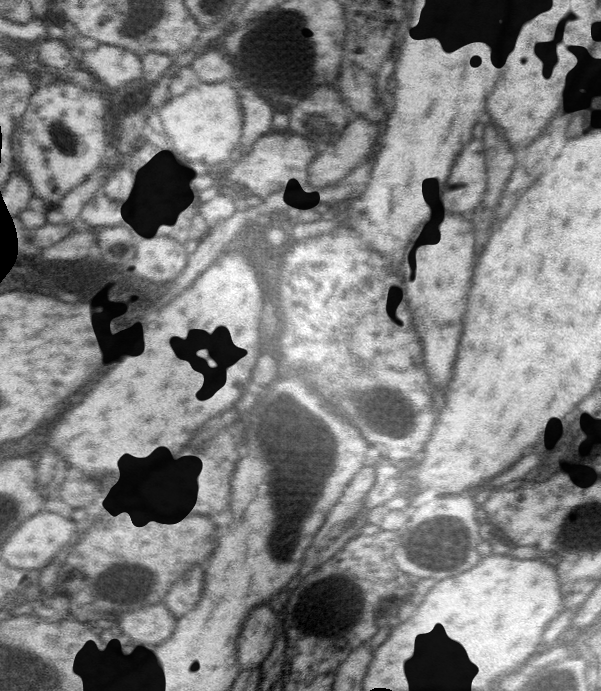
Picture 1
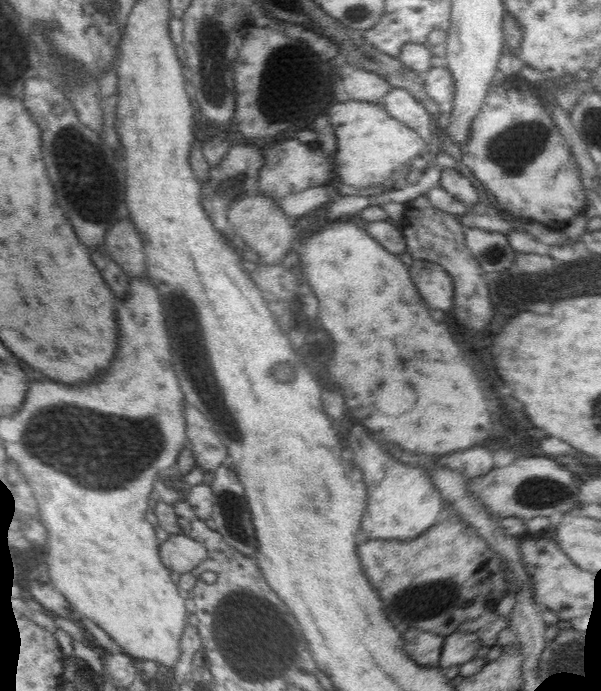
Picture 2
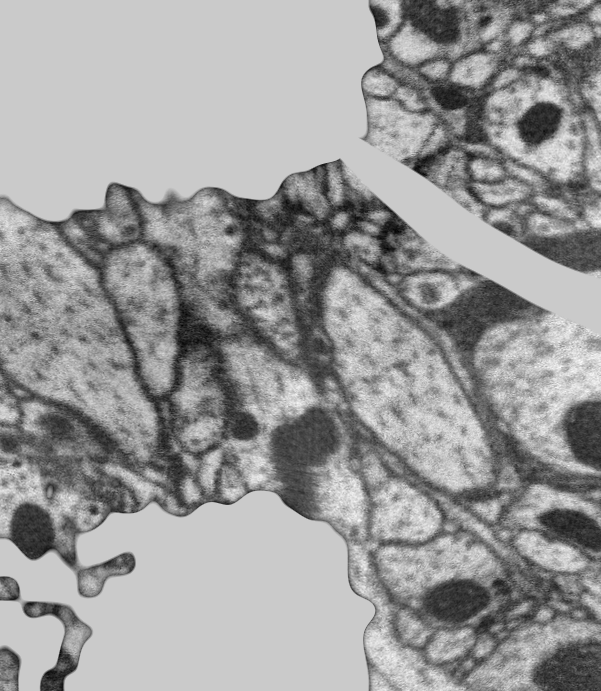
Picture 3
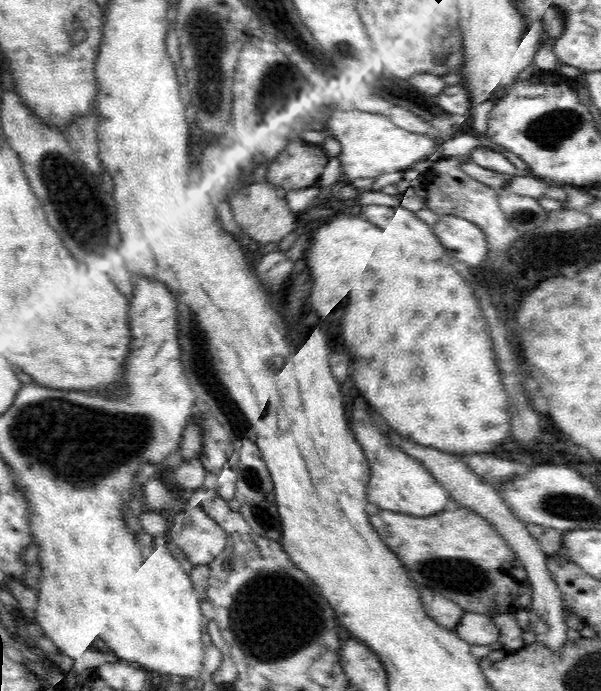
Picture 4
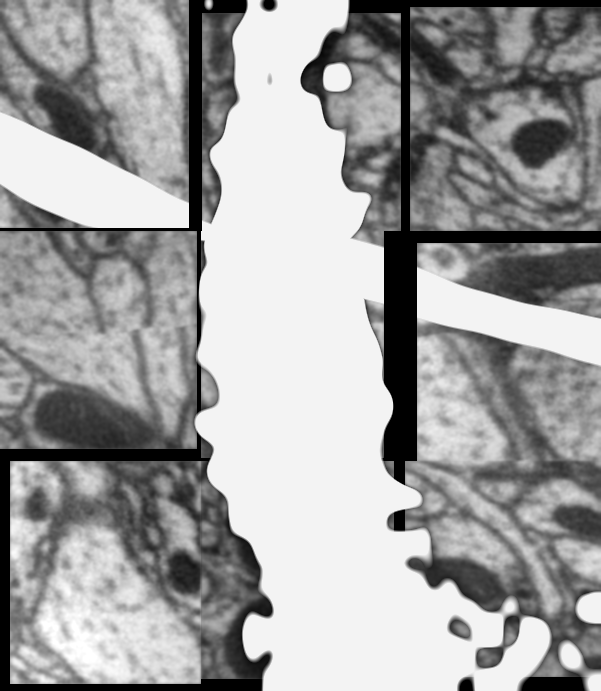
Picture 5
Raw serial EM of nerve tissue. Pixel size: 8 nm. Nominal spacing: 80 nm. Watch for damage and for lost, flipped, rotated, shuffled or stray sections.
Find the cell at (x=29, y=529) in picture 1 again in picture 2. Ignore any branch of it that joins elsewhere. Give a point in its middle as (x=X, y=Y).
(x=593, y=545)

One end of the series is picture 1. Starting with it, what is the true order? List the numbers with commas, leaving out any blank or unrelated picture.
1, 3, 5, 4, 2

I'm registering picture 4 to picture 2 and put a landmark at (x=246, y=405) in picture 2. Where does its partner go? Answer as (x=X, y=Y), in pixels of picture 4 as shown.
(x=247, y=398)

